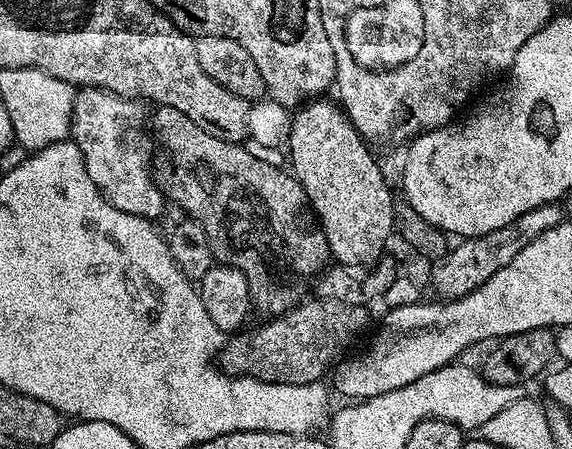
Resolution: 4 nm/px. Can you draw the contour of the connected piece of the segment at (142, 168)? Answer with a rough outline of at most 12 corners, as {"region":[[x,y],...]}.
{"region":[[81,88],[71,139],[118,210],[155,221],[143,103]]}

